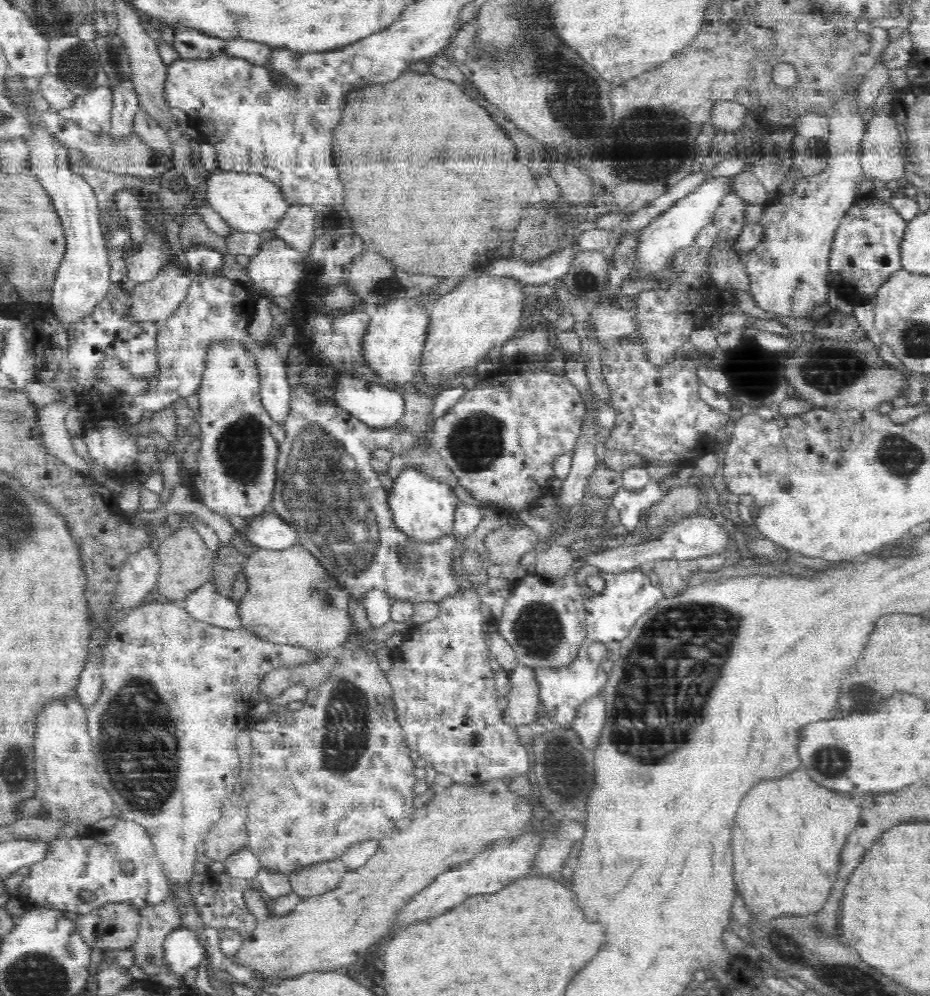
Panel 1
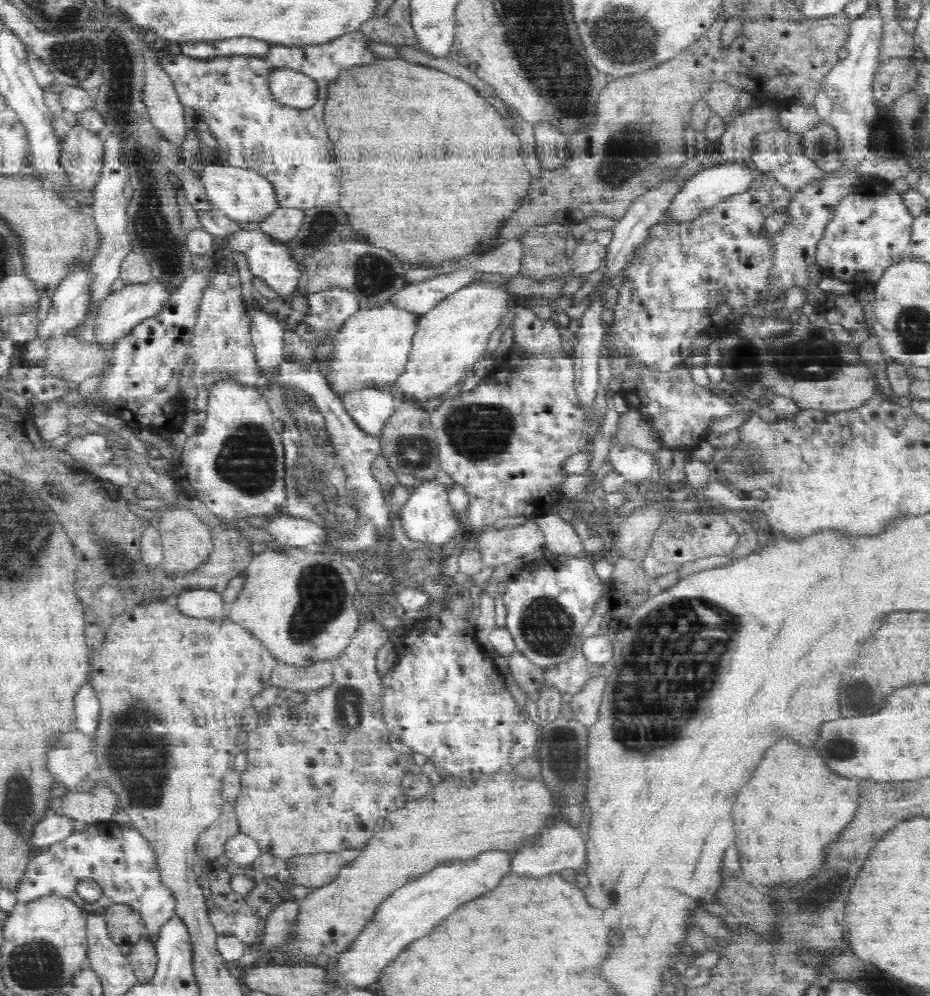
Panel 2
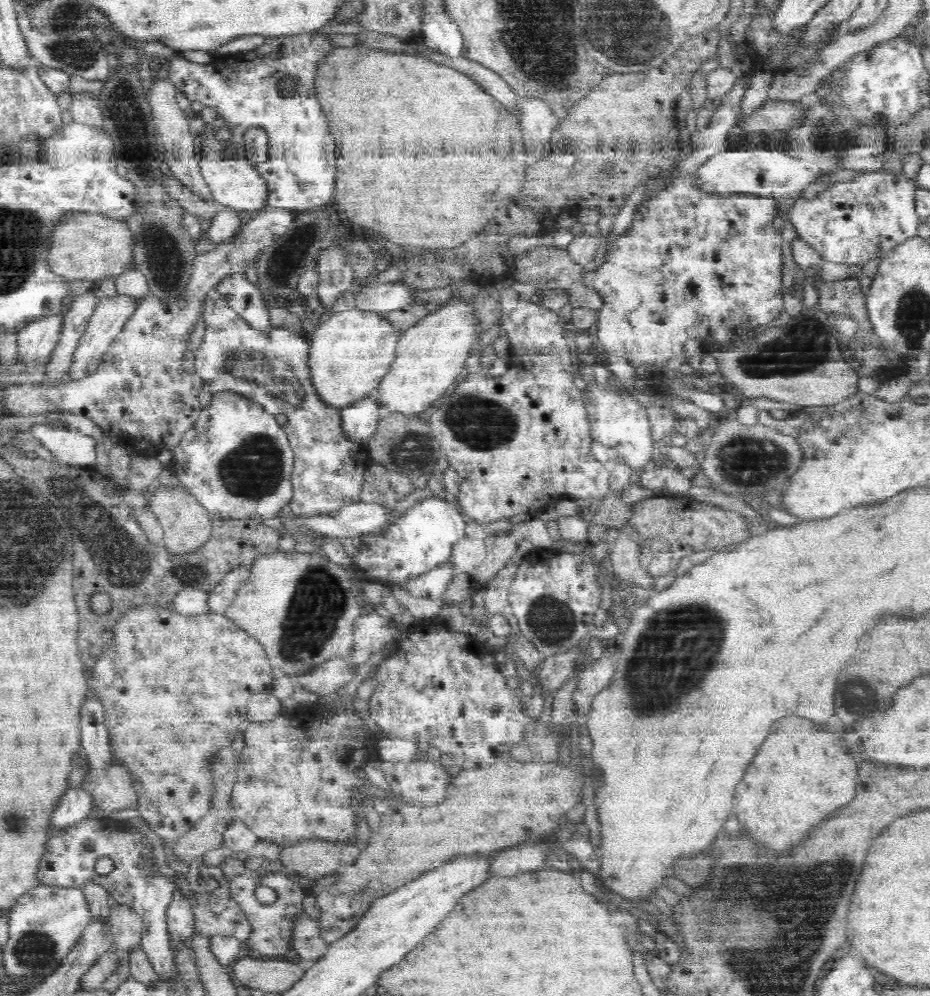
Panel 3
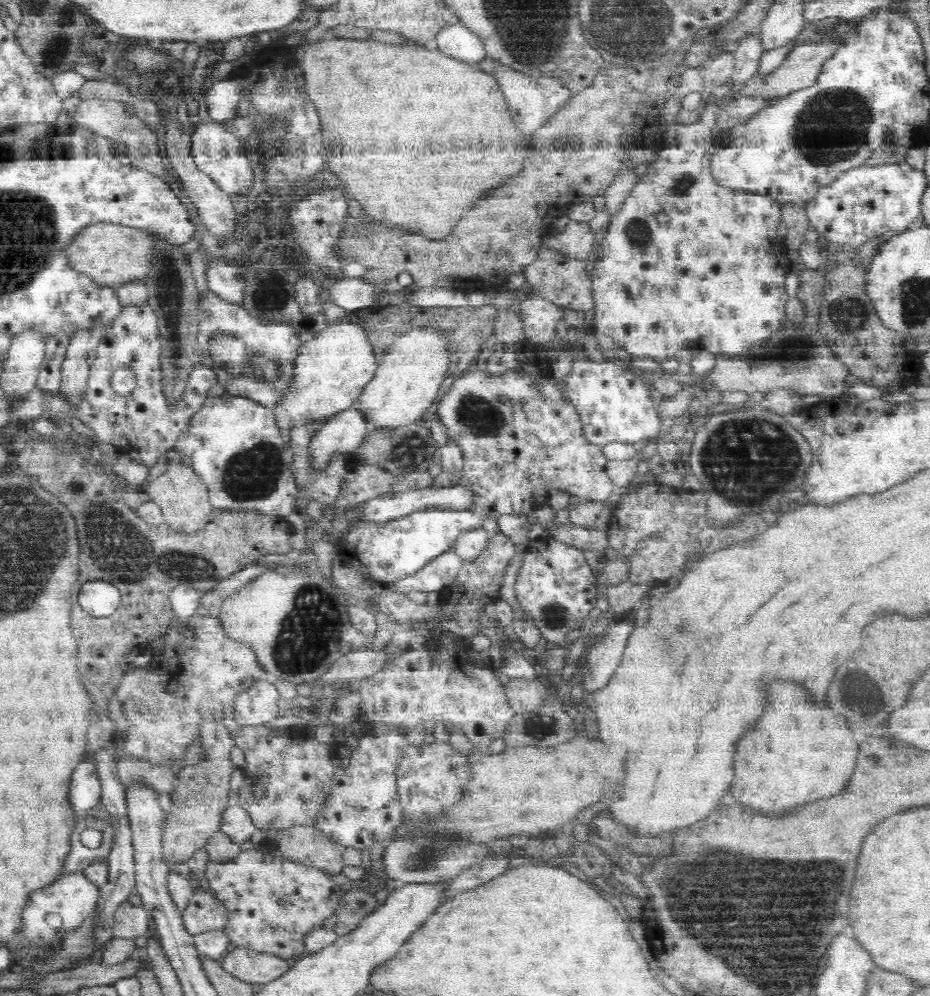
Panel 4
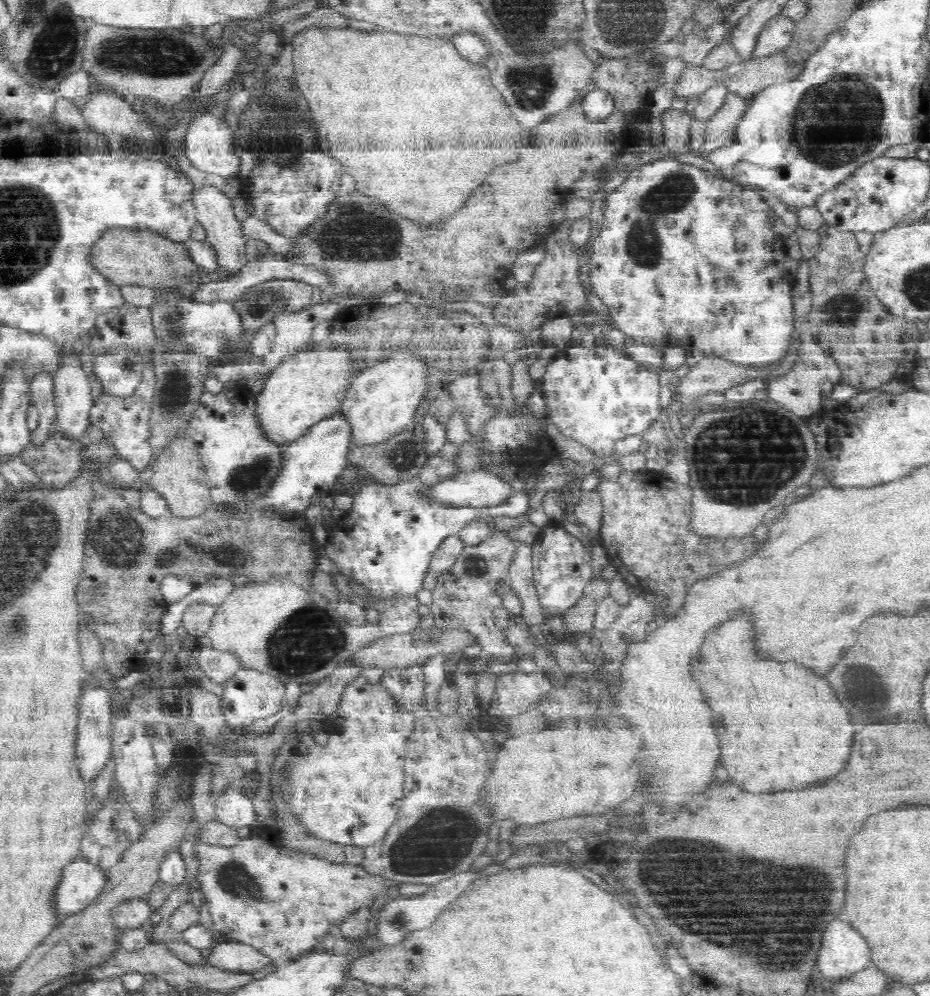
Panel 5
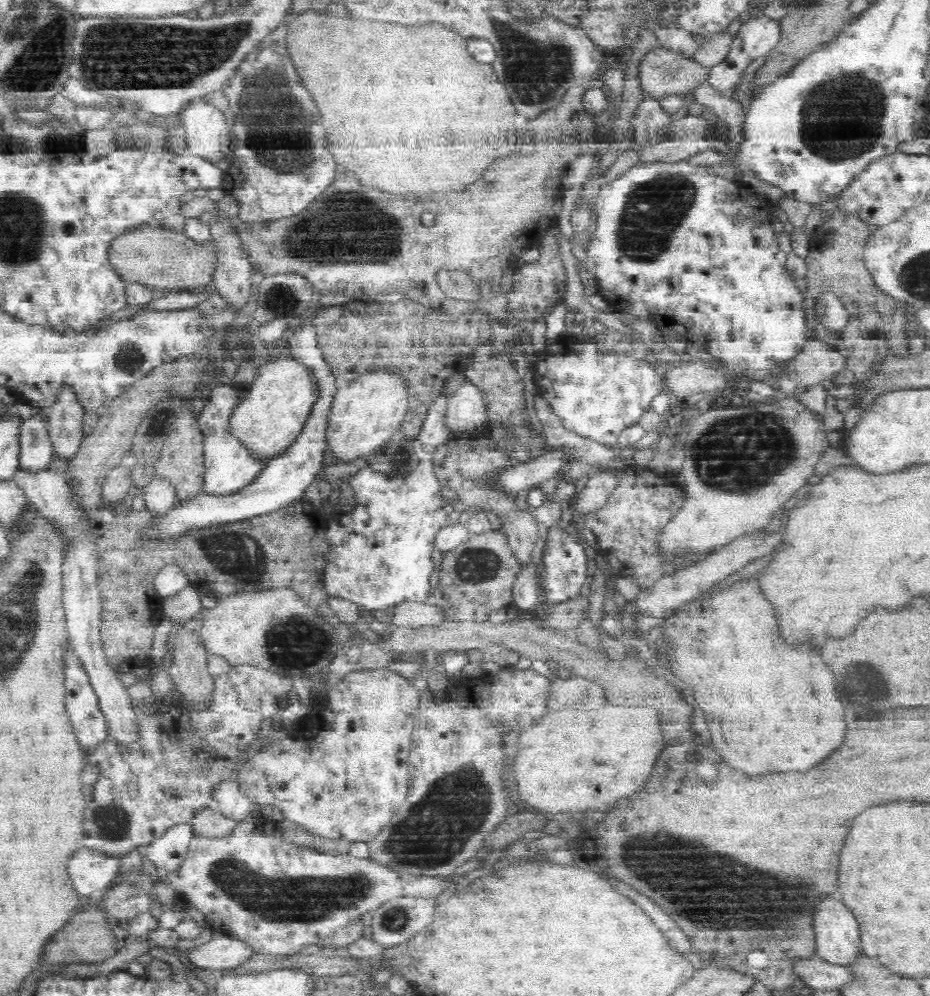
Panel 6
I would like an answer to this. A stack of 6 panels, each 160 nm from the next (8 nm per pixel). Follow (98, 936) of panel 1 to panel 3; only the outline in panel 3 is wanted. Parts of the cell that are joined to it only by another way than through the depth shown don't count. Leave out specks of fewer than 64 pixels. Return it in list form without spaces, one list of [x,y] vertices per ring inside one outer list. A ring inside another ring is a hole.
[[[114,905],[108,915],[114,934],[113,948],[130,951],[138,948],[143,935],[141,915],[126,905]]]

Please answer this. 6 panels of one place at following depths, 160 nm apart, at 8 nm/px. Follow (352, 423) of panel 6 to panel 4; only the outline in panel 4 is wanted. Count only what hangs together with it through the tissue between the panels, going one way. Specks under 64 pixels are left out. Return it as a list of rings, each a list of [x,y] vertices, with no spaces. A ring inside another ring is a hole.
[[[412,328],[405,332],[378,361],[374,374],[358,394],[355,403],[356,411],[364,417],[364,421],[374,424],[374,430],[399,429],[415,423],[435,402],[438,389],[444,380],[444,372],[448,366],[448,351],[444,349],[444,339],[438,329]]]

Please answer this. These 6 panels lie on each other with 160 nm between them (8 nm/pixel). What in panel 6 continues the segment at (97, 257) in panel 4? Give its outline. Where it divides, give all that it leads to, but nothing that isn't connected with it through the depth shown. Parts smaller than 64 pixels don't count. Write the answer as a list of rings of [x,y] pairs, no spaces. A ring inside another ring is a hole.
[[[144,224],[116,238],[110,245],[110,262],[125,280],[142,283],[158,294],[168,291],[202,293],[211,289],[219,248],[216,237],[196,241],[169,226]]]

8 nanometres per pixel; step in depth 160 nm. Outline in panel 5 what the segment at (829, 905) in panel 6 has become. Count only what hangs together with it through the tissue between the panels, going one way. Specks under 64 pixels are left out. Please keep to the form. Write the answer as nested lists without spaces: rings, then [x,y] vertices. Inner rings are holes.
[[[840,916],[828,922],[817,954],[818,970],[829,980],[838,980],[871,966],[870,950],[860,932]]]

